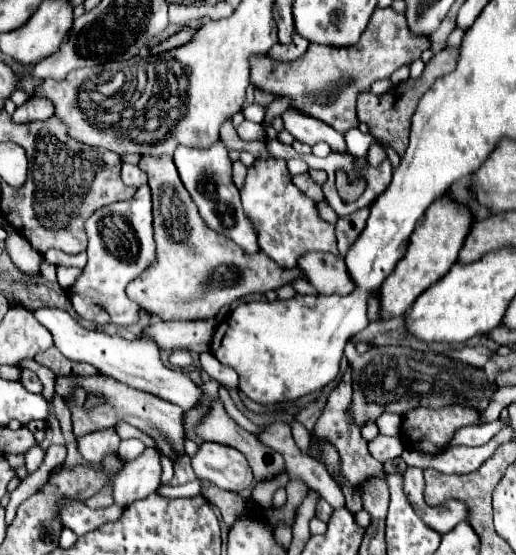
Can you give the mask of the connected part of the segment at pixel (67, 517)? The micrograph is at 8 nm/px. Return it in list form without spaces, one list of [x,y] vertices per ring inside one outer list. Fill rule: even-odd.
[[[62,501],[60,519],[64,527],[72,529],[76,535],[86,535],[108,521],[116,521],[122,515],[118,505],[110,505],[106,509],[90,509],[80,501]]]

